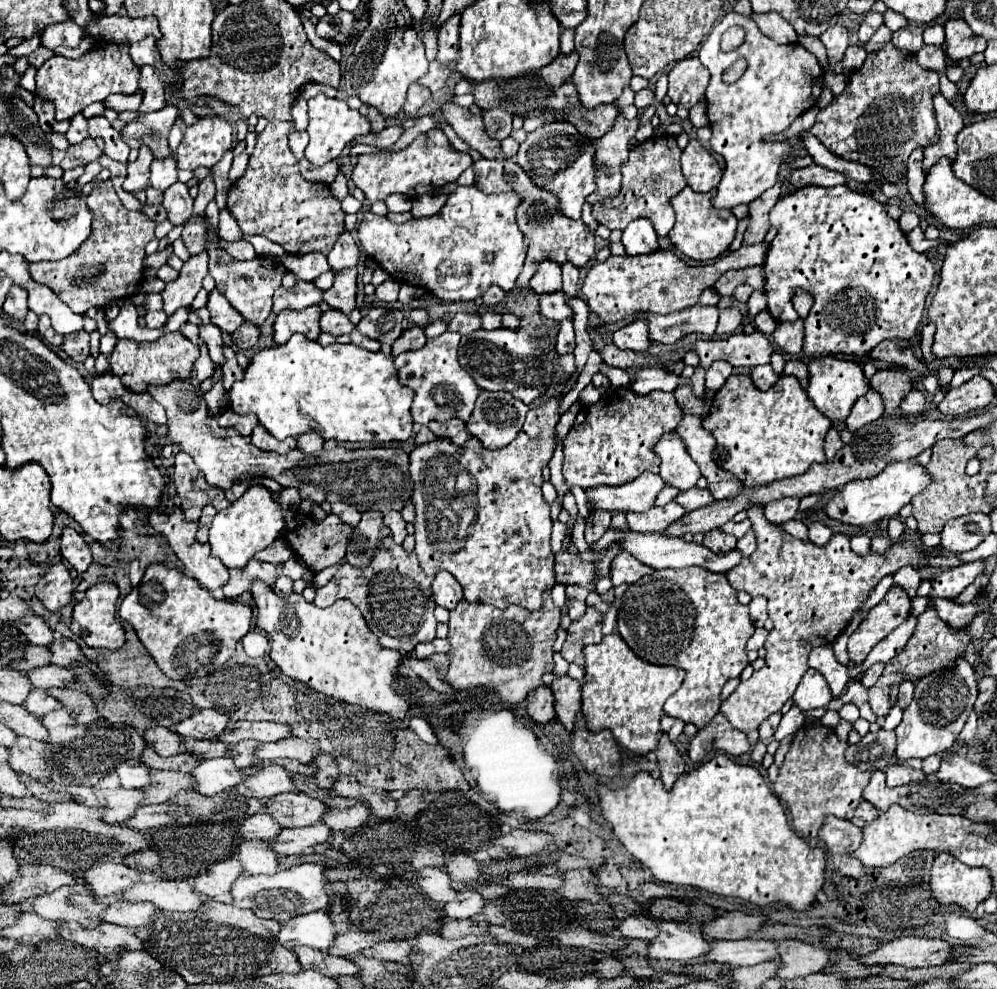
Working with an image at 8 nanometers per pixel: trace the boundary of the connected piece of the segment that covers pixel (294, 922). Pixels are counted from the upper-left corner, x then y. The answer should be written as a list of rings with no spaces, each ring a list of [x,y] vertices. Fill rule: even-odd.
[[[313,911],[309,915],[299,915],[283,923],[277,939],[285,949],[297,949],[301,945],[327,951],[337,937],[335,923],[327,911]]]

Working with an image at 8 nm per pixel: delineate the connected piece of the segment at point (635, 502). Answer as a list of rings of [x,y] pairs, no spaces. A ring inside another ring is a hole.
[[[649,471],[641,473],[637,479],[617,485],[617,487],[593,487],[587,489],[587,497],[593,501],[595,509],[605,511],[649,511],[655,507],[655,499],[663,487],[667,487],[661,475]]]

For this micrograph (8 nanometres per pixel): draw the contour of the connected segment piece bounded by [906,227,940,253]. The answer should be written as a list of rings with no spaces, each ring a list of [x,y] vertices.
[[[917,227],[913,229],[911,232],[907,233],[906,237],[909,241],[909,245],[911,245],[911,247],[919,253],[925,253],[930,249],[937,250],[940,244],[939,240],[927,240],[920,227]]]

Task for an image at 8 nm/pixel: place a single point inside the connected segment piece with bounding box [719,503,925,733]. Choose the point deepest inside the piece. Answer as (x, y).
(812, 591)

